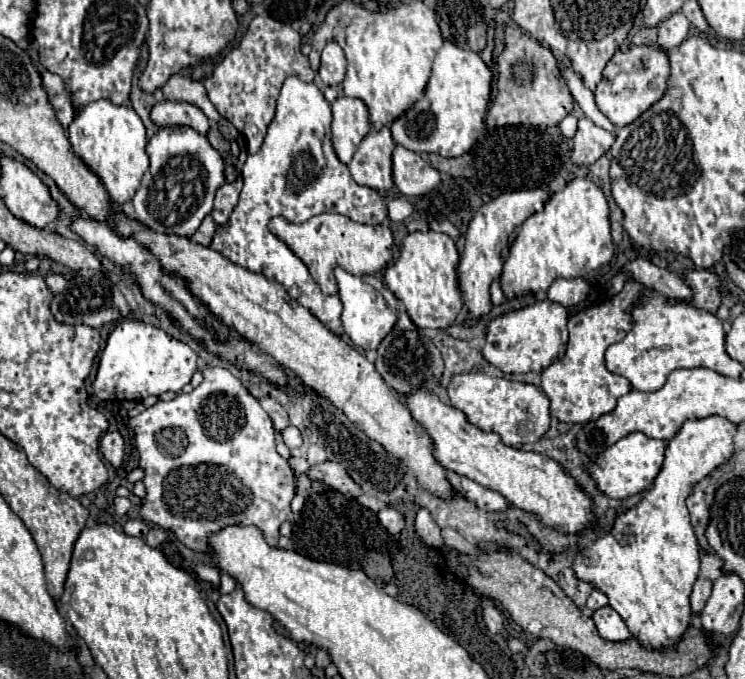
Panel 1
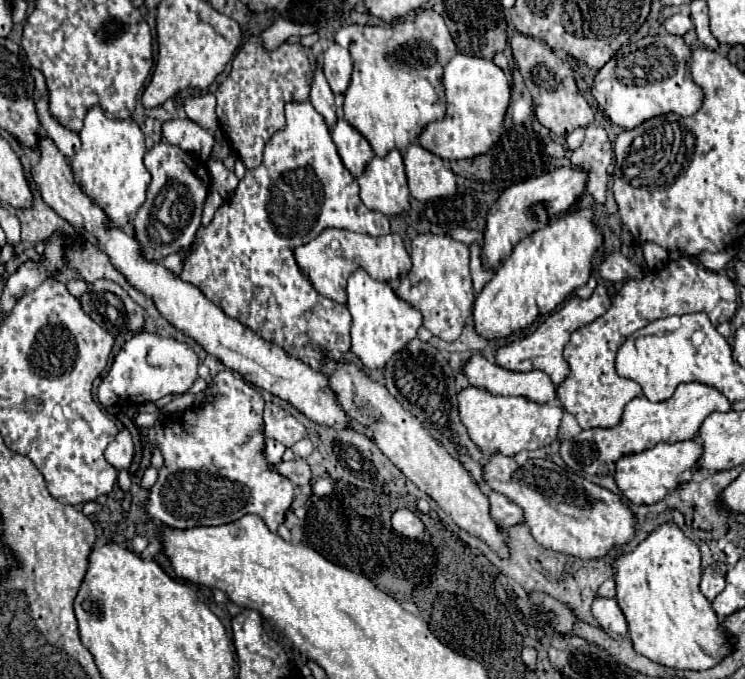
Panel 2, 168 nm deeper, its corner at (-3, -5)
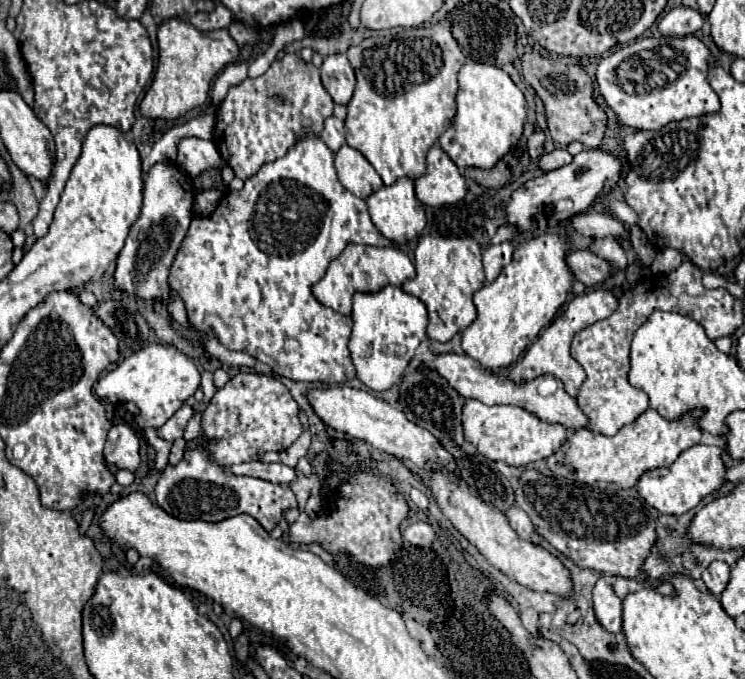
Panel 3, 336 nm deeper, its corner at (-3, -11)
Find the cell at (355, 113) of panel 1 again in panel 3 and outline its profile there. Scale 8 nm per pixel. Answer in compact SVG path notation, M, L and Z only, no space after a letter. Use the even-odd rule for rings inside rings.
M343 145L335 153L335 167L341 185L361 199L367 199L373 191L383 187L383 181L373 169L373 165L349 145Z

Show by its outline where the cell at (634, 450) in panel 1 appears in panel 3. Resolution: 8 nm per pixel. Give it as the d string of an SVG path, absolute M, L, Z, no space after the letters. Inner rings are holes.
M693 445L685 449L679 459L671 467L661 467L647 471L639 483L639 495L657 511L665 515L683 515L699 505L703 497L721 489L727 483L725 479L725 463L723 463L723 449L715 445Z

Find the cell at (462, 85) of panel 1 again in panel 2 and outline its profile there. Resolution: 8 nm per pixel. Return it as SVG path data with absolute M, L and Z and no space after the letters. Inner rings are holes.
M457 53L445 65L443 85L447 113L443 119L431 121L421 131L417 145L429 149L445 161L471 159L487 153L503 133L503 117L509 105L509 83L505 73L489 59Z

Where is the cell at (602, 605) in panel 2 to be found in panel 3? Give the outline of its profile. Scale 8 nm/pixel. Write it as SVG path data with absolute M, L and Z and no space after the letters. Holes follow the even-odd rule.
M603 575L599 577L599 581L593 587L593 605L595 605L595 615L597 615L599 623L607 631L611 631L611 633L621 631L621 615L623 615L621 599L615 595L613 587L605 581Z

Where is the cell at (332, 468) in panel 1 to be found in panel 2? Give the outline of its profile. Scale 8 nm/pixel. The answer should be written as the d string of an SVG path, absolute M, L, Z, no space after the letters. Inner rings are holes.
M293 459L287 463L283 461L283 463L275 465L275 471L285 475L287 479L291 479L293 485L309 485L313 479L313 471L303 459Z

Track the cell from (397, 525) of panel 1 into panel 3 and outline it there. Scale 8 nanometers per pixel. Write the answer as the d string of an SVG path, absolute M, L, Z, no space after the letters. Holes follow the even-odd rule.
M415 521L415 523L409 523L403 531L403 539L413 543L413 545L419 545L419 547L427 547L433 543L435 539L435 531L429 523L425 521Z

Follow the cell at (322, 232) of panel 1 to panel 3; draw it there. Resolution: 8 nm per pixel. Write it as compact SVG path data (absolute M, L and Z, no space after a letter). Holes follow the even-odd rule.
M347 245L343 253L327 267L323 279L313 285L313 295L327 307L337 313L351 315L353 295L357 291L381 291L387 285L401 285L405 279L415 275L411 259L395 247L365 247L365 245Z

